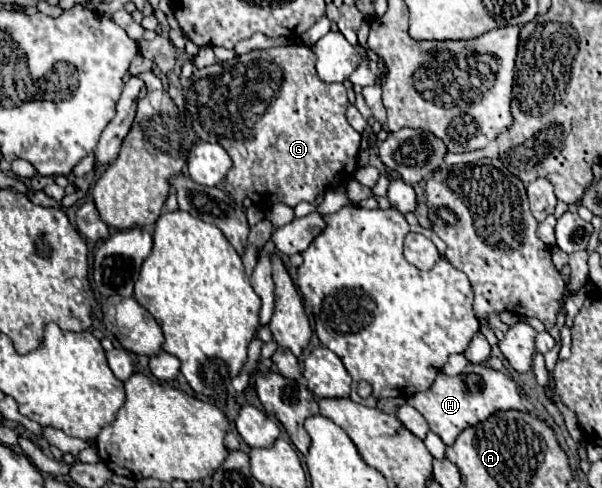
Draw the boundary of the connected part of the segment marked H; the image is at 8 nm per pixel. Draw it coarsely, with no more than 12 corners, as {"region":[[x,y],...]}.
{"region":[[503,371],[439,373],[407,403],[445,445],[497,411],[527,411]]}

